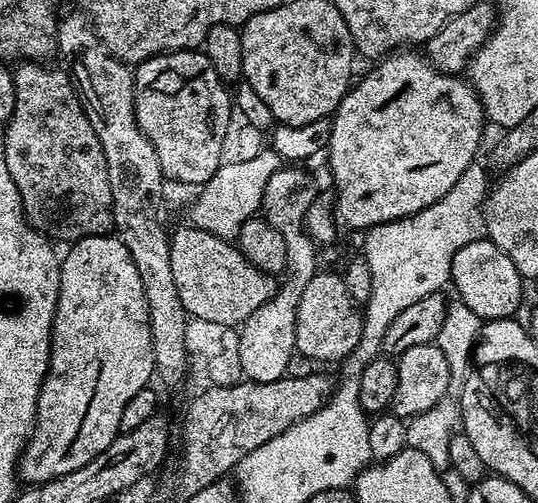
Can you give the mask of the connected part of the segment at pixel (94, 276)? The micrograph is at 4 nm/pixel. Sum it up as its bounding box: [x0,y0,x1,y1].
[16,235,155,487]

